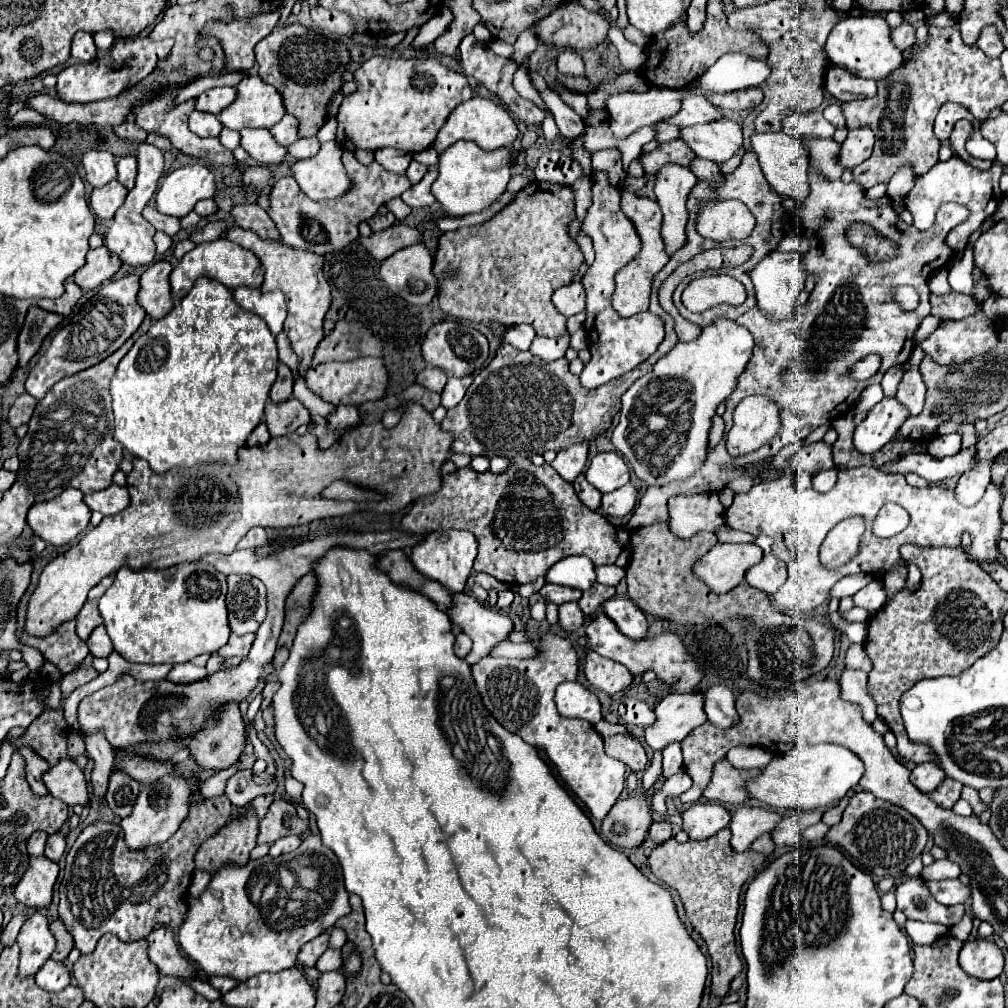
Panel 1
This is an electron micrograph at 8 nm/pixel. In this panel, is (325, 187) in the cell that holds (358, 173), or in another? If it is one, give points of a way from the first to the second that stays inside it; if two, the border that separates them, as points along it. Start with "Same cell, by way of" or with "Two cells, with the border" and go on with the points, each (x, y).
Two cells, with the border (289, 174), (293, 176), (302, 192), (310, 200), (324, 201), (340, 197), (351, 186), (350, 179), (341, 161), (343, 151)

